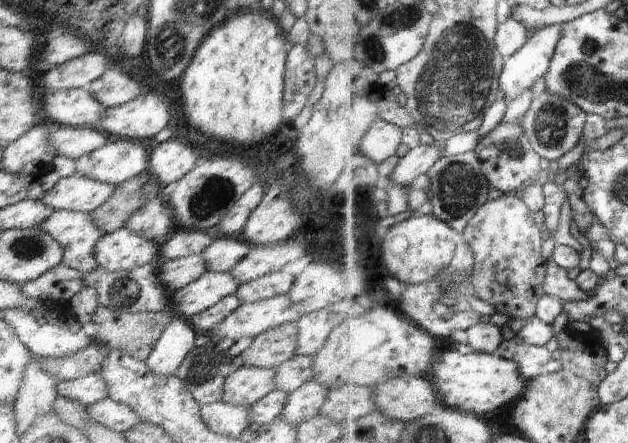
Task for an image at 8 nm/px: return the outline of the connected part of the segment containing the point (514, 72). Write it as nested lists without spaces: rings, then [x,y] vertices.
[[[562,24],[547,26],[538,31],[521,51],[506,58],[502,84],[509,103],[536,88],[537,83],[546,77],[563,32]]]

